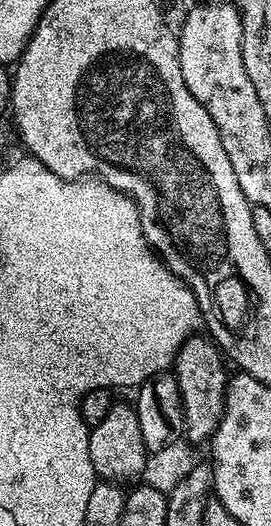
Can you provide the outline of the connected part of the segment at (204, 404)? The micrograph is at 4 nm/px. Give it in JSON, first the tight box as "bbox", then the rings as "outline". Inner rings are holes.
{"bbox":[174,334,230,443],"outline":[[[193,334],[191,339],[180,347],[176,354],[174,374],[180,385],[184,402],[184,429],[186,439],[192,443],[211,440],[216,428],[220,426],[220,418],[224,416],[224,399],[228,394],[230,371],[224,368],[225,356],[219,346],[211,338],[203,334]]]}

